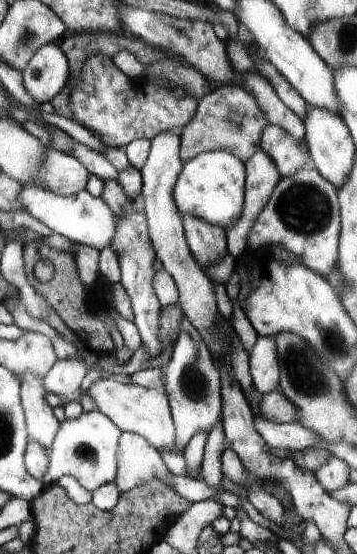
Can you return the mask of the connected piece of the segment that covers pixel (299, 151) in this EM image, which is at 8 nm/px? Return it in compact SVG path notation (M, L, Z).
M269 125L264 129L261 147L278 167L281 178L311 166L310 151L304 137L303 140L294 140L277 125Z

